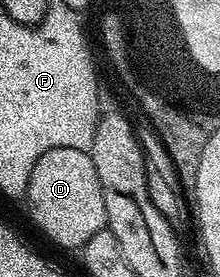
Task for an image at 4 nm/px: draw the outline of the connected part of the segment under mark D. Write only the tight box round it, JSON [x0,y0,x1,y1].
[26,149,108,249]

